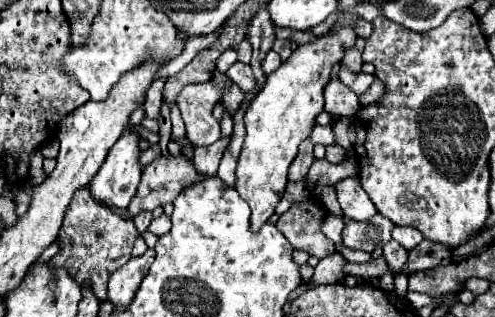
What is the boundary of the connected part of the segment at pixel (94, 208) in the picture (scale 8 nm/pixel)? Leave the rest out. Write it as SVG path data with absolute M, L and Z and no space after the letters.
M82 187L74 193L74 197L66 209L64 223L58 233L60 251L54 255L54 261L50 261L50 265L68 269L68 275L72 279L76 279L80 285L90 285L94 295L100 301L106 301L108 279L118 267L122 267L130 259L136 237L142 237L149 248L154 248L158 240L158 237L152 235L150 231L138 233L138 229L132 221L124 221L122 217L114 215L108 207L94 201L90 191L86 187Z

